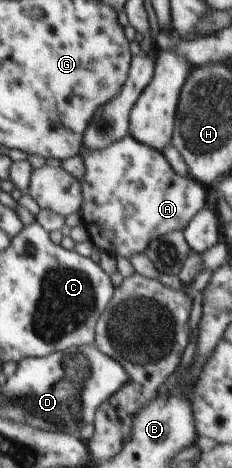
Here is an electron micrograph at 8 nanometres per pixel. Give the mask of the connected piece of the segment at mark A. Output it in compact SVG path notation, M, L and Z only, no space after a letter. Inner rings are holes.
M130 135L99 151L84 148L82 155L85 163L85 175L80 181L83 193L83 203L79 211L82 225L87 229L94 245L115 258L129 259L131 255L144 254L153 239L174 231L183 231L202 207L205 207L207 193L202 183L191 175L177 175L162 152L139 143Z

